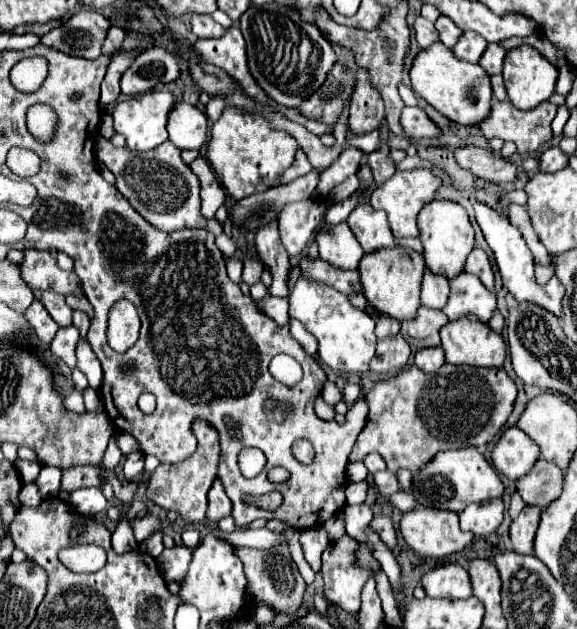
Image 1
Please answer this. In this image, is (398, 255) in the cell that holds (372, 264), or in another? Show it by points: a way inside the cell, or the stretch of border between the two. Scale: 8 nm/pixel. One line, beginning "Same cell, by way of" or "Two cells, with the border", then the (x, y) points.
Same cell, by way of (384, 255)

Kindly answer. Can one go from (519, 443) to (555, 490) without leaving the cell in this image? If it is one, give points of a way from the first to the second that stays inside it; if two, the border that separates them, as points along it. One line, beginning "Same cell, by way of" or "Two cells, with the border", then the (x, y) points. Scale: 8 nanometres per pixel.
Two cells, with the border (515, 481), (525, 476), (525, 474), (528, 474), (532, 470), (532, 467), (535, 465), (535, 462), (540, 457)

